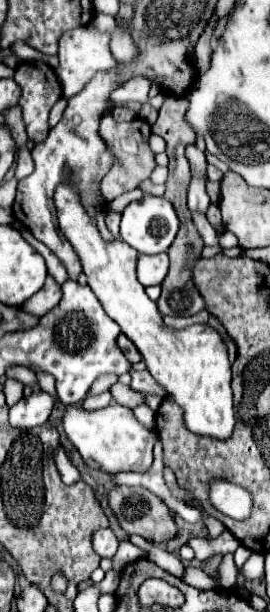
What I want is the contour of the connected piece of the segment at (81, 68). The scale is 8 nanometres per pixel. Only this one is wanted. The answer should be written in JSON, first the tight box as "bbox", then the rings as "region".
{"bbox":[55,23,117,99],"region":[[[93,23],[75,27],[75,29],[71,29],[61,35],[61,39],[59,39],[58,43],[59,65],[55,71],[57,71],[57,77],[59,77],[59,81],[61,81],[61,85],[63,85],[63,97],[65,97],[65,99],[71,99],[71,97],[77,95],[79,91],[83,91],[83,87],[85,87],[97,73],[117,69],[117,61],[115,61],[115,57],[111,55],[109,41],[111,41],[111,35],[99,31]]]}

